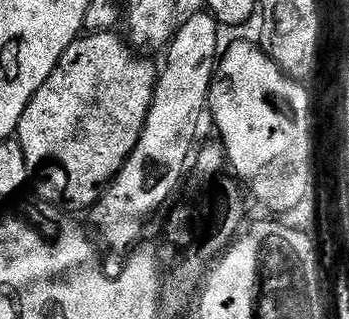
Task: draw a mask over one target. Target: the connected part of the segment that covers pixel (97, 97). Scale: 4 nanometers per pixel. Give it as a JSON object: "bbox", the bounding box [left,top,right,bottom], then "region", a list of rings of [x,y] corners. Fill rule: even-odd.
{"bbox":[17,31,156,213],"region":[[[96,31],[69,45],[19,122],[17,138],[21,149],[25,149],[34,198],[68,213],[86,212],[95,206],[107,184],[125,165],[129,153],[133,153],[149,117],[156,64],[154,67],[142,59],[142,54],[120,35],[115,31]]]}

